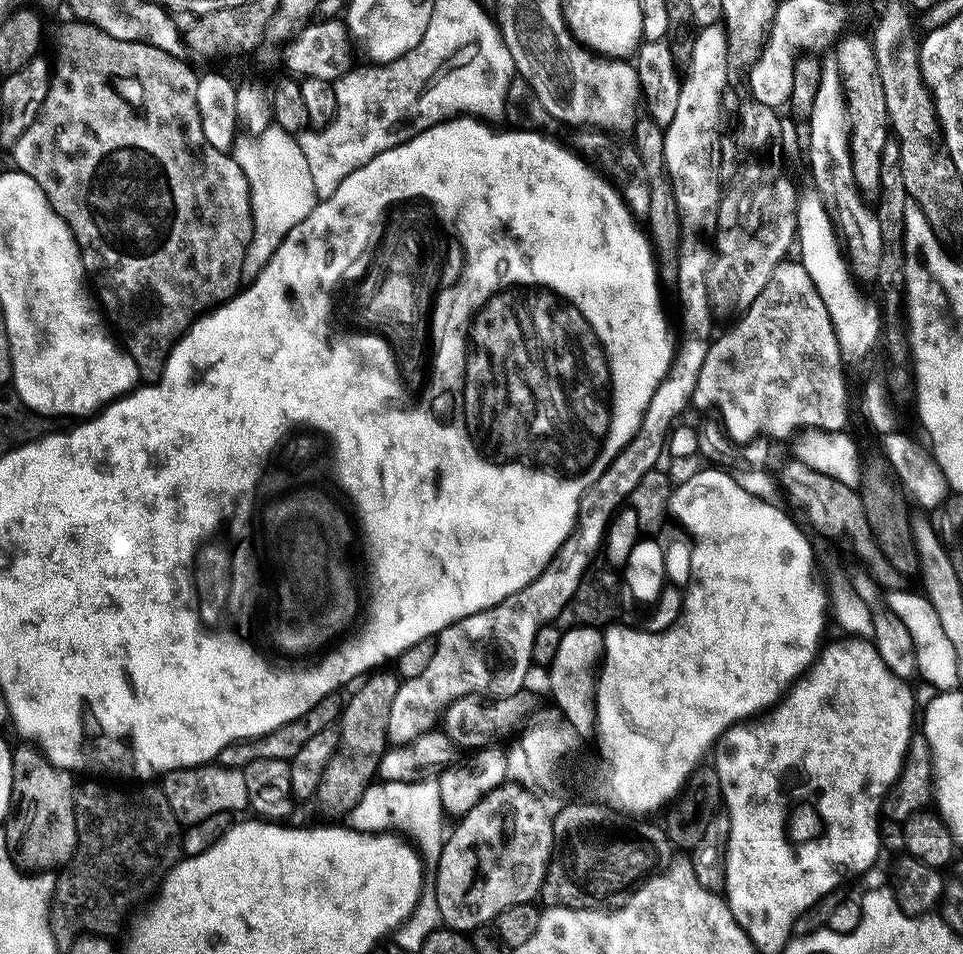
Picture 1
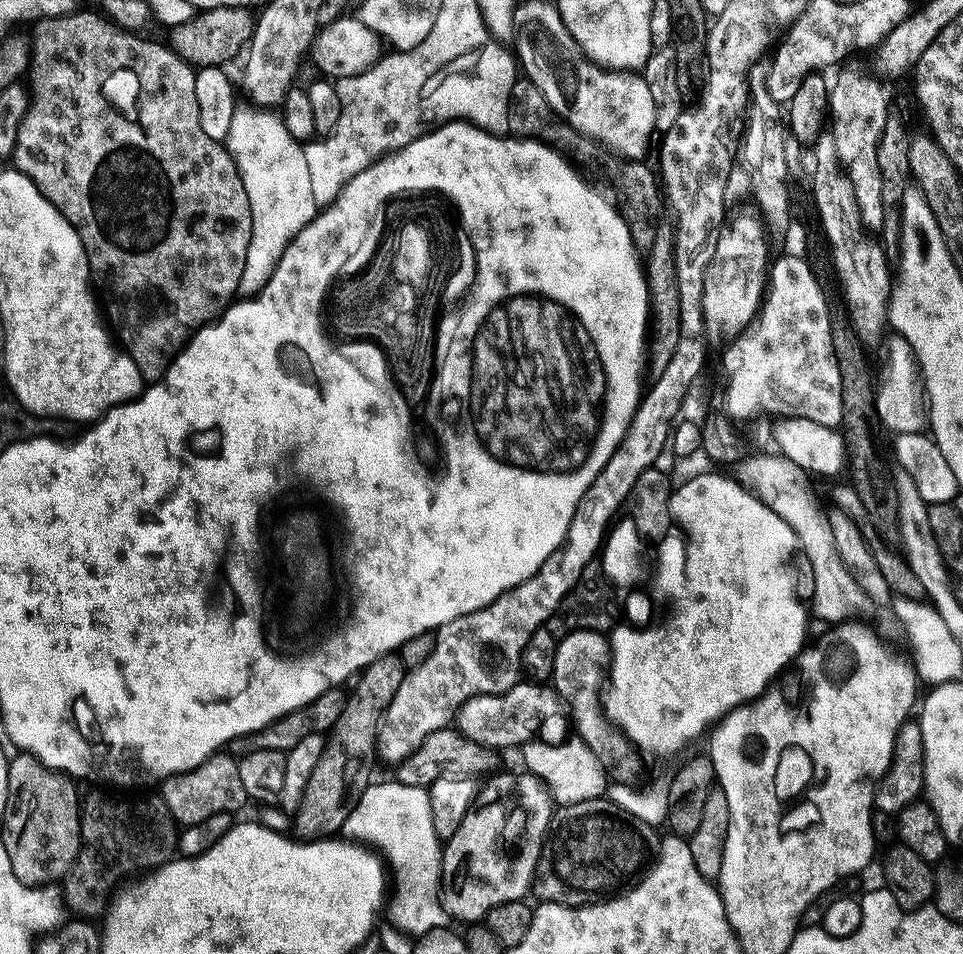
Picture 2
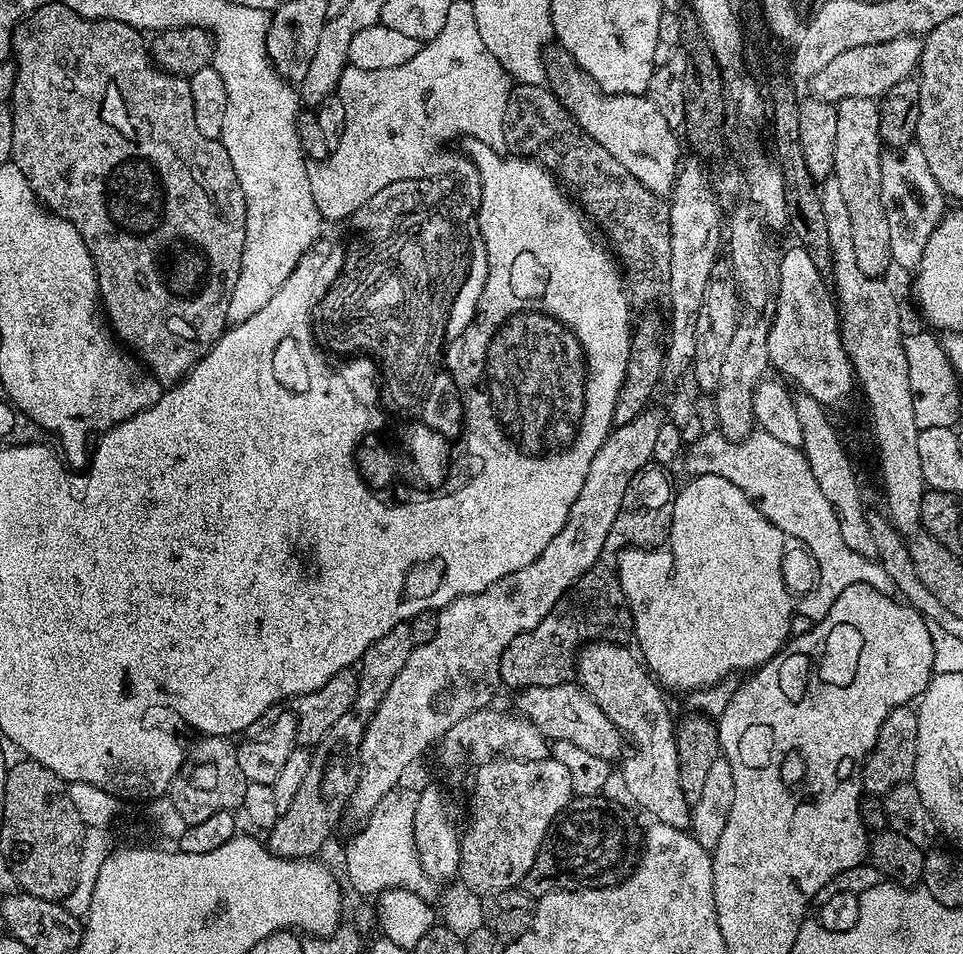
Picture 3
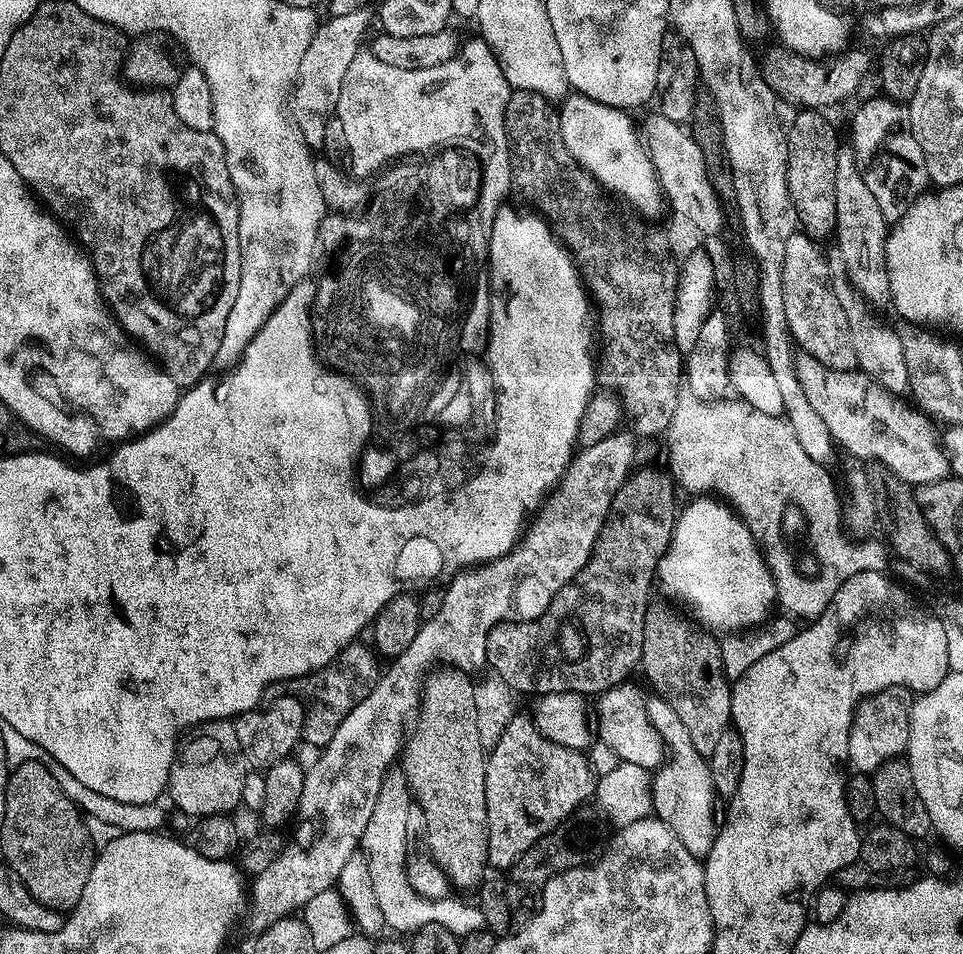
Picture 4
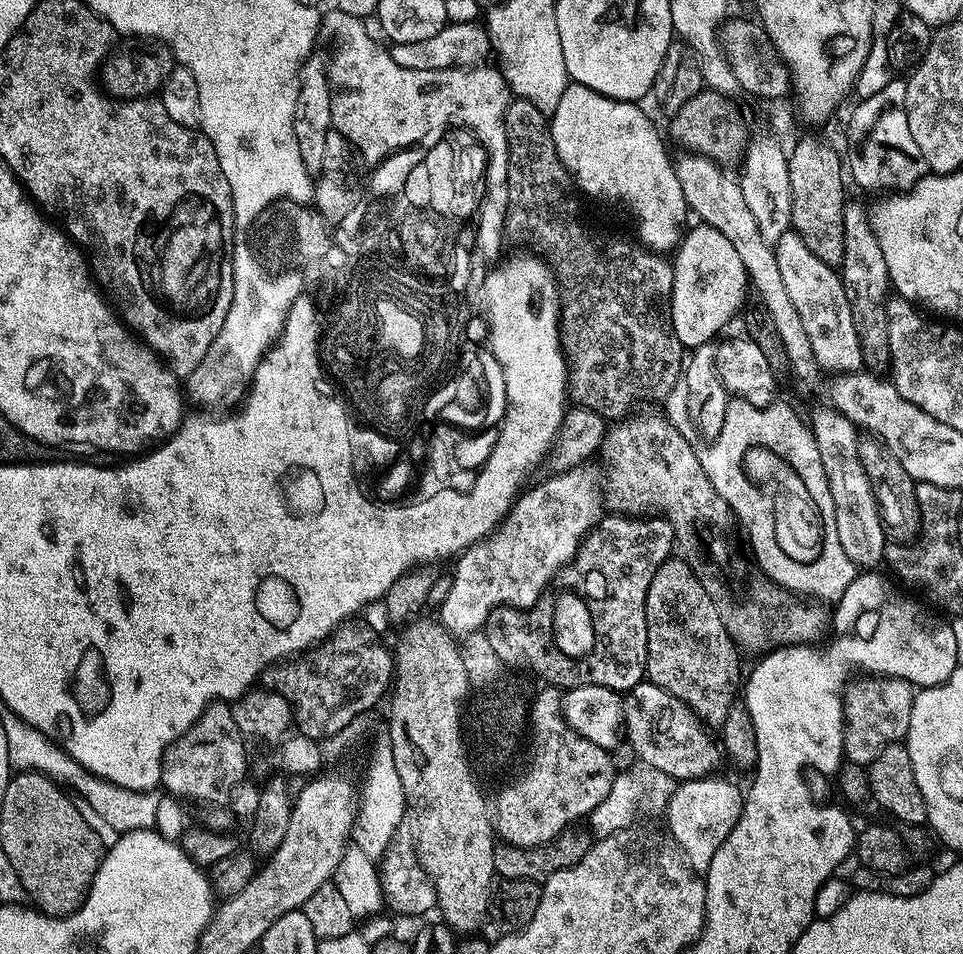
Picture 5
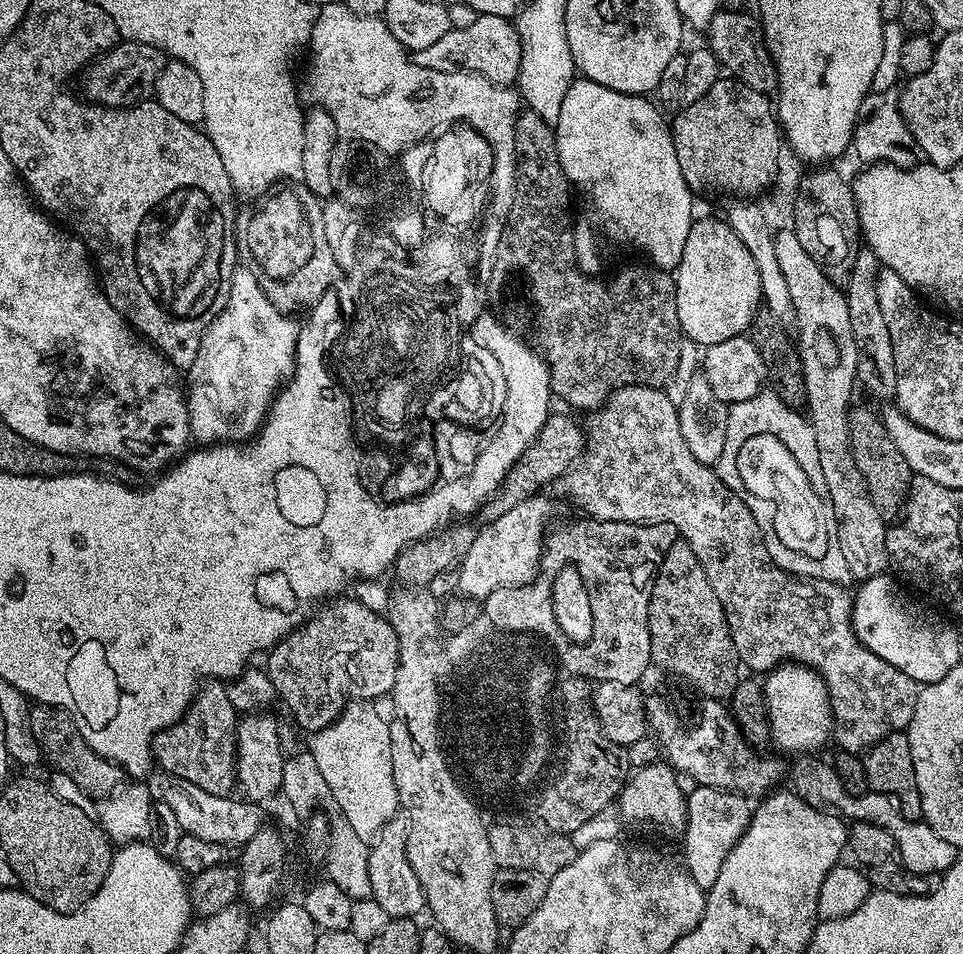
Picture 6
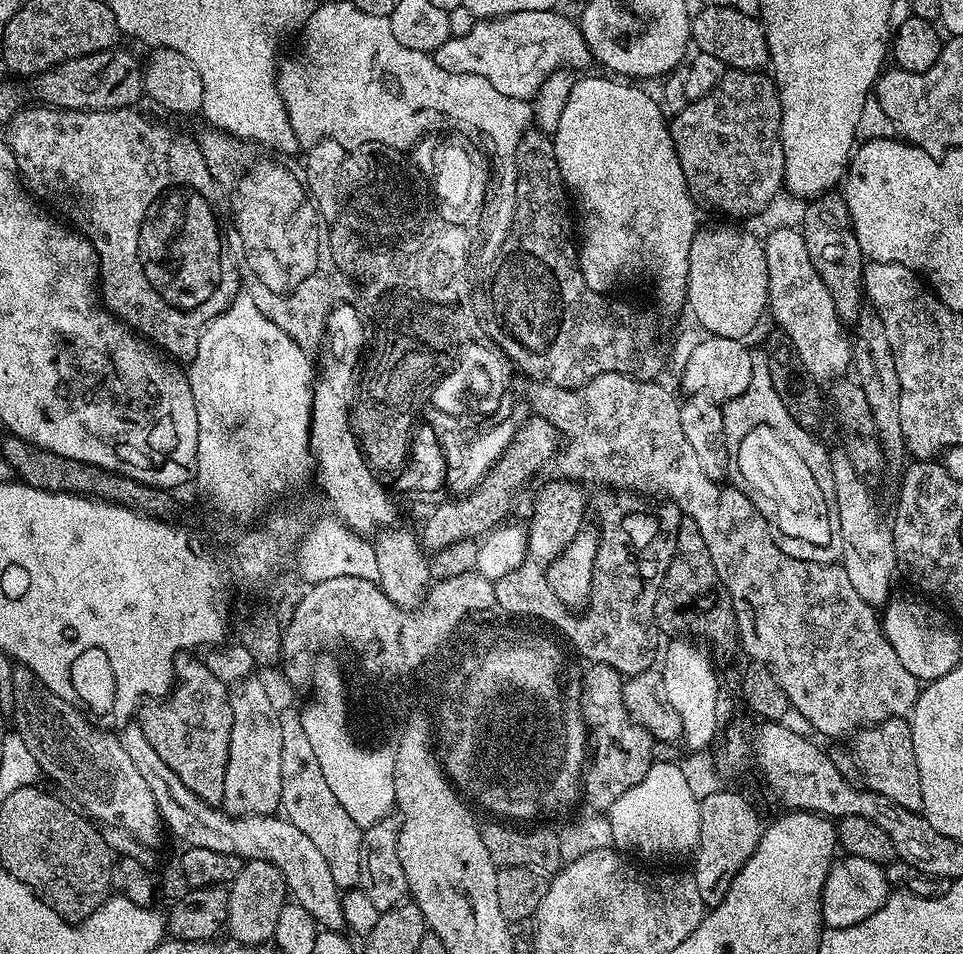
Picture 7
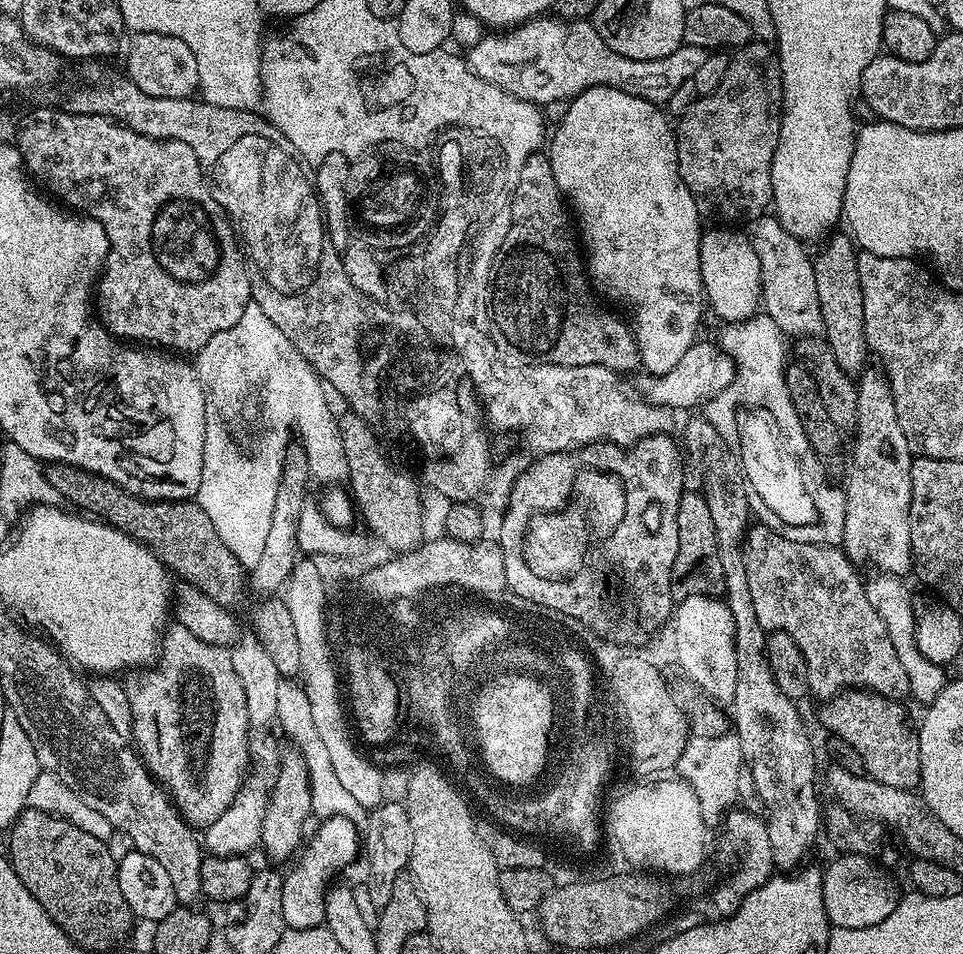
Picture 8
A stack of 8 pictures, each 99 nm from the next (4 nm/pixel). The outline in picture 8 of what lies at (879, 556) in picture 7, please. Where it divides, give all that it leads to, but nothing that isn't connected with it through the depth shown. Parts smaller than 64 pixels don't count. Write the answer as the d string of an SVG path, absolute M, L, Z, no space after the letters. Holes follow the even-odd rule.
M872 574L872 577L867 577L864 589L866 590L866 598L870 598L870 606L874 606L874 610L878 610L878 618L882 618L882 622L886 622L888 627L888 633L890 634L890 642L894 642L894 650L898 650L898 662L902 662L902 667L906 669L906 678L908 679L908 690L911 699L916 699L920 706L927 706L932 703L934 698L938 698L938 694L943 690L946 683L946 675L944 676L945 669L941 665L930 662L920 653L918 646L916 645L916 622L914 619L914 603L912 604L912 596L908 593L908 588L904 585L905 581L898 576L889 576L887 574Z

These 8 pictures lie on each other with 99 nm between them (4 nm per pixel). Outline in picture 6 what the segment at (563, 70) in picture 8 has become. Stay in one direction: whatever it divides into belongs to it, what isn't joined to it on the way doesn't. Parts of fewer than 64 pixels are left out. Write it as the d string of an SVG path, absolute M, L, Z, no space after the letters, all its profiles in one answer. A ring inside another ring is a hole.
M481 16L466 29L449 28L438 42L411 53L417 66L439 72L473 72L501 86L517 83L520 74L520 39L516 25L503 16Z

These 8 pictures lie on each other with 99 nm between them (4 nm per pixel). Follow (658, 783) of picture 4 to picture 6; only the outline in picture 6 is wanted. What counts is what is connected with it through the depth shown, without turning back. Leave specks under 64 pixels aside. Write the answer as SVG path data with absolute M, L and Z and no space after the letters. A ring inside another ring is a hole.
M696 786L693 789L693 792L689 791L686 796L687 824L682 833L682 839L684 839L682 862L690 870L694 882L698 882L700 888L707 890L714 886L714 882L718 882L718 873L722 870L722 862L726 862L730 850L734 850L734 846L742 838L744 831L748 829L754 808L753 805L748 805L751 803L738 792L725 792L723 788L705 788L703 786Z

